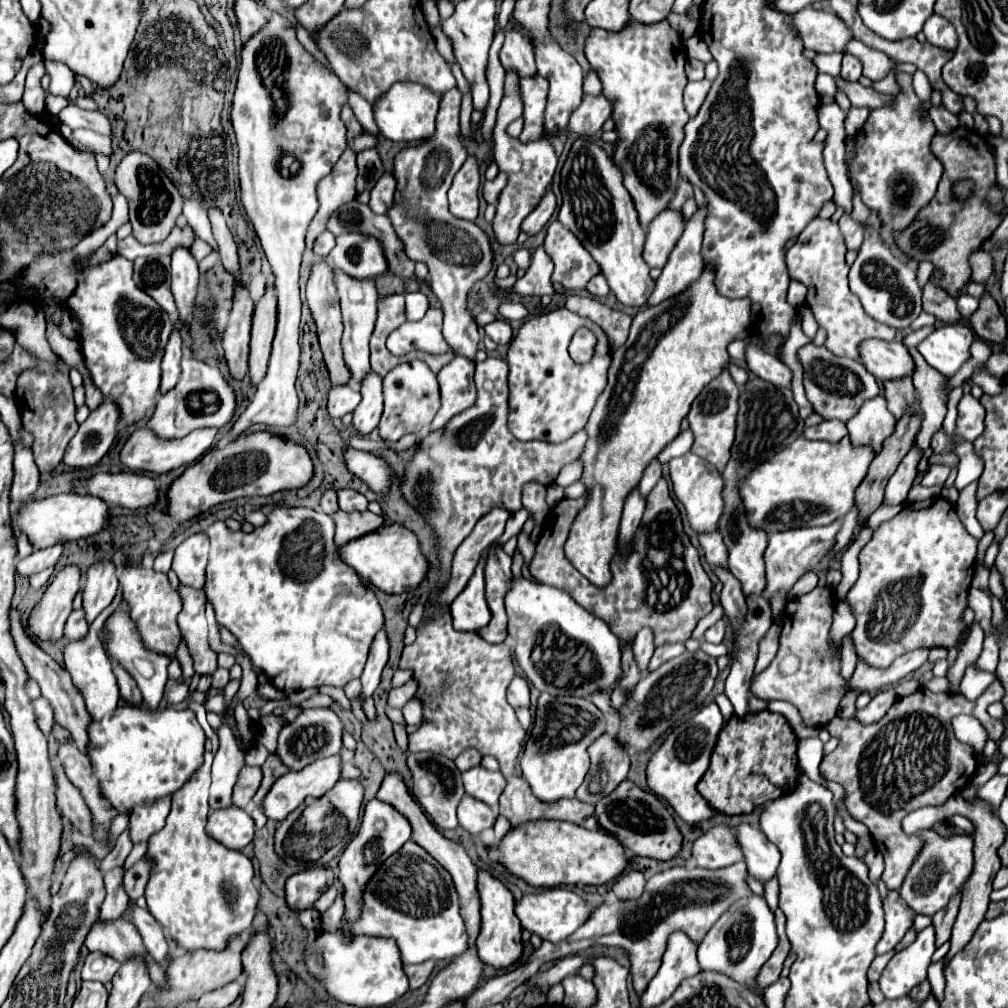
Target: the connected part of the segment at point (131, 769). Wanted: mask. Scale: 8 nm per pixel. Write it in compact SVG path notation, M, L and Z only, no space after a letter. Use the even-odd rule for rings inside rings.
M121 705L121 709L117 709L113 715L89 725L89 739L89 757L93 773L99 779L103 795L119 813L129 813L135 805L153 803L157 797L175 793L177 789L181 789L181 785L185 785L185 781L195 773L195 769L201 767L205 733L191 709L159 709L151 713L143 707L135 709L129 705Z

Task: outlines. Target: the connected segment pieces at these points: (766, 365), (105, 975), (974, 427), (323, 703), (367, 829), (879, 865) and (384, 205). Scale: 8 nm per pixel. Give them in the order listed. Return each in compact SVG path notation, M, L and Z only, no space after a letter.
M747 345L747 365L763 381L769 381L769 383L785 387L785 389L791 387L793 373L785 363L781 363L779 357L769 355L769 353L761 351L759 347Z
M89 953L85 957L85 965L81 971L81 979L85 981L101 981L107 983L111 981L111 977L115 975L115 971L121 967L119 961L113 961L113 957L105 955L105 953Z
M967 393L961 397L957 409L959 409L959 415L955 423L957 425L955 435L965 441L975 441L983 433L983 417L985 417L983 405L979 403L979 399Z
M317 694L299 705L303 709L314 707L330 707L334 703L332 697L325 694Z
M371 799L365 805L361 827L359 827L357 835L353 837L353 841L349 841L349 845L345 847L343 855L339 857L339 881L345 885L345 917L347 917L347 921L357 919L359 907L361 907L361 893L363 893L367 881L379 869L379 865L389 855L399 851L409 839L411 839L411 825L405 815L401 815L397 809L393 809L393 805L379 801L379 799Z
M869 849L865 855L863 855L863 861L869 865L869 875L873 881L877 881L883 873L883 857L881 853L877 853L877 849Z
M383 173L383 177L377 181L377 185L371 189L371 201L369 207L375 213L385 213L391 209L391 205L395 203L395 189L397 189L397 181L391 173Z

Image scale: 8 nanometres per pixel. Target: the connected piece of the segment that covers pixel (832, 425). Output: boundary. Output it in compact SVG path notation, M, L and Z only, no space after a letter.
M837 419L823 421L817 427L805 429L805 437L807 439L821 439L821 441L829 441L829 443L837 443L845 435L847 435L847 427L845 427L845 423L841 423Z

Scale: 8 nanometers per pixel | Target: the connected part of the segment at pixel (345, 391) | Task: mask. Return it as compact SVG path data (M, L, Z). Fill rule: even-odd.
M351 385L333 387L329 391L329 405L327 405L329 415L333 419L341 419L343 415L353 413L355 407L359 405L359 401L361 401L361 393L355 387L351 387Z

